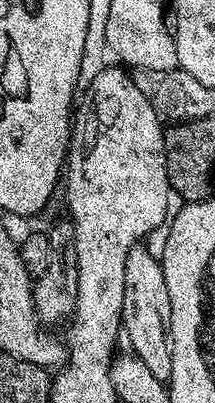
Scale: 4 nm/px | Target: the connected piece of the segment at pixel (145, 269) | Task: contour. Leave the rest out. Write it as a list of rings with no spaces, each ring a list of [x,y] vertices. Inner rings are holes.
[[[145,245],[134,246],[124,260],[124,308],[121,333],[130,341],[129,349],[134,357],[161,382],[169,383],[172,376],[172,348],[170,347],[170,317],[172,300],[168,296],[168,284],[159,259],[146,250]]]

